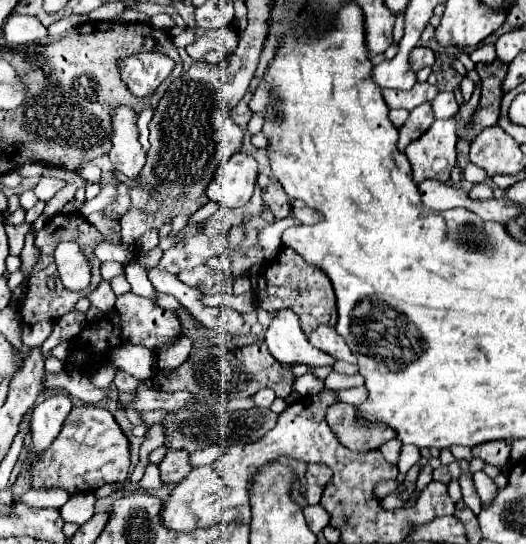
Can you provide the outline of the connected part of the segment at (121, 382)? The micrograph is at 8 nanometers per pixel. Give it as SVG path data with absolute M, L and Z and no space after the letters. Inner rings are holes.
M116 372L114 384L116 384L116 388L118 388L120 392L132 392L132 394L134 394L140 382L138 382L136 378L132 378L130 374L124 374L124 372Z

